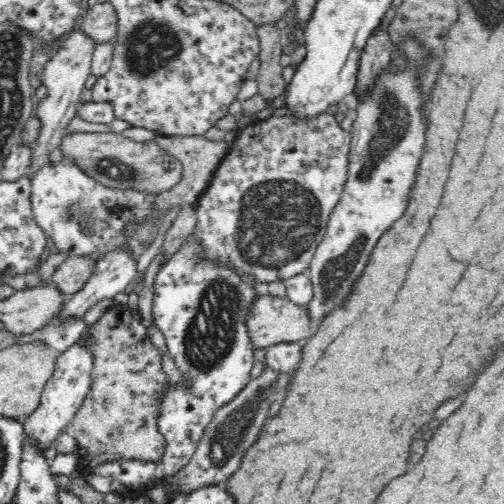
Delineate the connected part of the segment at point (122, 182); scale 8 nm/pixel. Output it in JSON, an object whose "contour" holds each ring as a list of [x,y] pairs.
{"contour":[[[78,132],[66,134],[60,142],[64,158],[76,160],[82,170],[98,180],[108,190],[124,192],[134,190],[138,196],[156,196],[160,192],[170,190],[184,178],[184,166],[174,156],[166,154],[166,150],[154,142],[134,142],[124,138],[122,134],[100,134],[100,132]]]}

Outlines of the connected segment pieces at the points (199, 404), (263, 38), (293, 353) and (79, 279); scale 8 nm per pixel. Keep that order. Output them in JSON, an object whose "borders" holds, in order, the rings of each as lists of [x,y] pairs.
{"borders":[[[[196,232],[188,236],[188,240],[178,248],[178,252],[172,254],[172,258],[162,266],[162,270],[154,278],[154,298],[152,298],[152,314],[154,324],[162,332],[164,342],[168,346],[168,352],[172,354],[178,370],[188,378],[184,382],[184,388],[174,382],[166,382],[156,396],[156,430],[160,436],[164,436],[162,454],[158,460],[136,460],[136,458],[110,458],[104,460],[100,466],[88,470],[84,480],[102,494],[114,492],[126,500],[138,500],[146,494],[146,490],[156,486],[156,480],[166,480],[178,474],[198,452],[198,444],[202,442],[202,436],[206,436],[206,428],[212,424],[218,410],[226,408],[250,382],[250,372],[254,366],[254,340],[250,336],[248,316],[254,306],[254,302],[266,294],[266,290],[260,286],[260,280],[254,280],[240,272],[238,268],[228,266],[220,260],[210,258],[208,248],[202,246],[202,238],[198,238]]],[[[276,24],[264,26],[256,30],[258,36],[258,58],[260,58],[260,72],[256,76],[258,82],[258,96],[266,102],[276,100],[286,92],[286,82],[282,78],[284,70],[280,66],[282,46],[280,46],[280,30]]],[[[306,340],[300,342],[280,342],[266,348],[266,366],[282,376],[290,376],[302,358],[302,346]]],[[[78,254],[78,256],[68,256],[60,268],[54,272],[50,278],[54,286],[62,290],[62,294],[78,294],[94,274],[96,258],[92,254]]]]}

